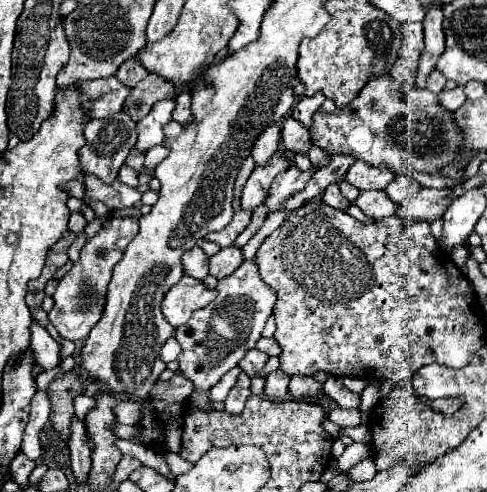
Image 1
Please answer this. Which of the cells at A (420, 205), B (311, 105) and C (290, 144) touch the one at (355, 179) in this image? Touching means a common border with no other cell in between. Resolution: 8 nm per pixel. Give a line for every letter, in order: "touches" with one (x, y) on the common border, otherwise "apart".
A: apart
B: apart
C: apart

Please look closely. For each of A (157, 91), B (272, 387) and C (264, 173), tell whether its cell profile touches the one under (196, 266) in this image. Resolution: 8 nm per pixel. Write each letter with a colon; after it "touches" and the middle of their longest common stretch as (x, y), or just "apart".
A: apart
B: apart
C: apart

